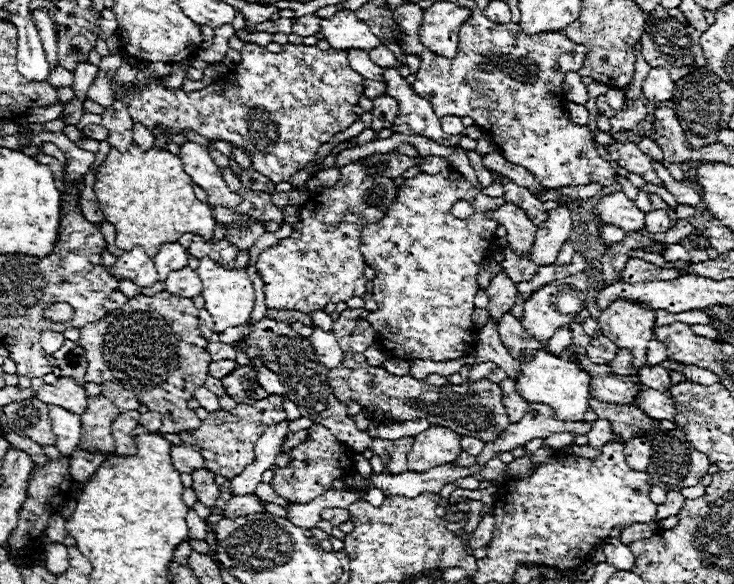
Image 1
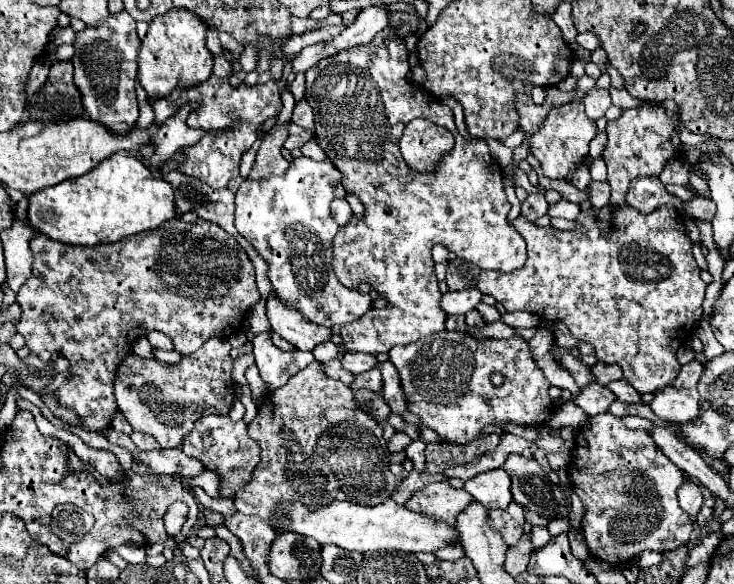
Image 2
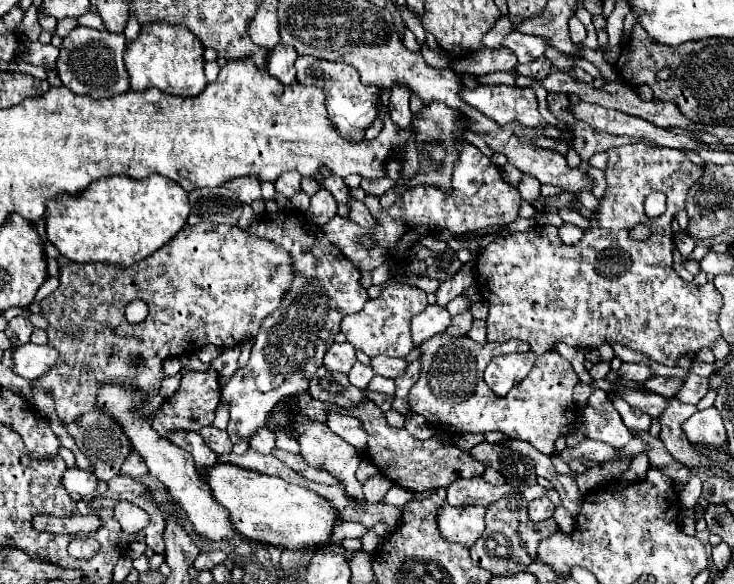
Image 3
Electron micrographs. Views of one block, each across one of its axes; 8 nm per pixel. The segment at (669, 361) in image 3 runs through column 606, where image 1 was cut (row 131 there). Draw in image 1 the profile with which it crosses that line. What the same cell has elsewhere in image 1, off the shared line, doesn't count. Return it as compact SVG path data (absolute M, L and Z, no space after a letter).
M246 44L240 50L242 60L228 72L218 84L220 88L204 88L196 92L184 92L182 88L166 88L160 78L150 78L148 84L136 94L132 92L136 82L126 86L122 102L126 102L126 108L134 122L140 122L144 126L150 126L150 132L154 134L156 126L164 126L168 130L168 136L154 134L154 148L166 150L166 142L172 134L180 134L182 130L200 134L208 140L224 140L232 146L240 148L248 154L252 160L254 170L268 176L272 182L288 182L290 176L294 176L298 170L306 168L310 160L314 158L316 150L330 142L332 136L338 132L344 132L350 128L358 114L354 112L354 106L358 106L358 100L364 92L362 86L362 74L356 74L356 70L350 70L350 62L346 58L346 52L334 52L332 48L322 52L318 46L302 46L302 44L284 44L284 50L274 54L268 52L264 46L258 44Z

